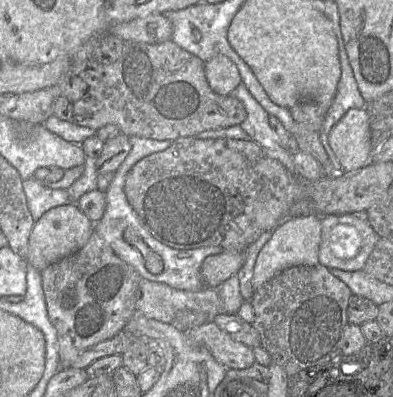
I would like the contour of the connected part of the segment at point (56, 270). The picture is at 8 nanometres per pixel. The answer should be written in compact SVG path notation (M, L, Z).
M95 231L80 250L40 273L47 314L57 331L60 368L70 366L87 348L114 338L137 313L141 277Z

